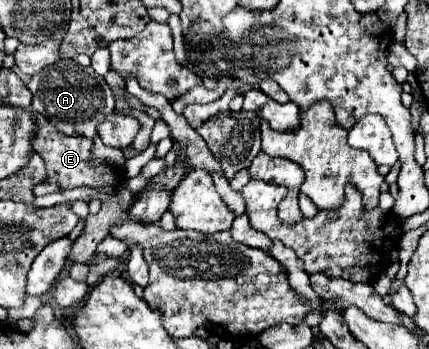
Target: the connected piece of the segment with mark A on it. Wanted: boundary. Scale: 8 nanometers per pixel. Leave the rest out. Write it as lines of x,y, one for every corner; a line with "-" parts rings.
58,60
50,68
34,74
28,90
34,94
32,108
68,136
84,136
94,140
98,136
98,124
114,112
114,96
104,78
90,66
78,66
74,60

